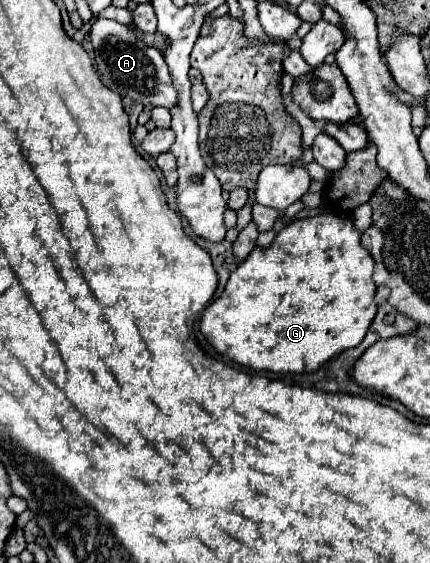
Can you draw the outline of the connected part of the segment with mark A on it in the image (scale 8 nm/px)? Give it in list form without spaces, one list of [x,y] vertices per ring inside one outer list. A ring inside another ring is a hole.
[[[99,18],[91,26],[91,42],[95,48],[95,62],[99,74],[113,92],[117,92],[119,96],[127,96],[143,106],[151,104],[171,110],[177,104],[177,90],[173,86],[167,64],[159,54],[159,50],[139,42],[123,24]]]

